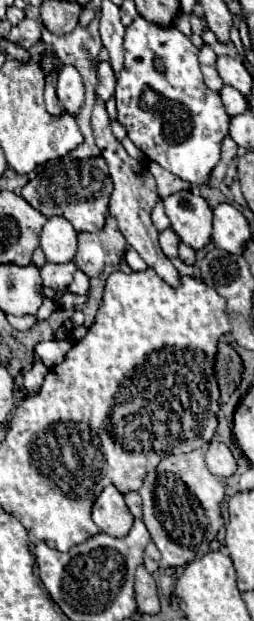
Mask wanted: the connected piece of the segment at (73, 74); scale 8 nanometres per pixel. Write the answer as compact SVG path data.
M62 65L58 71L58 83L56 93L64 109L72 115L78 113L80 105L84 103L84 83L74 65Z

